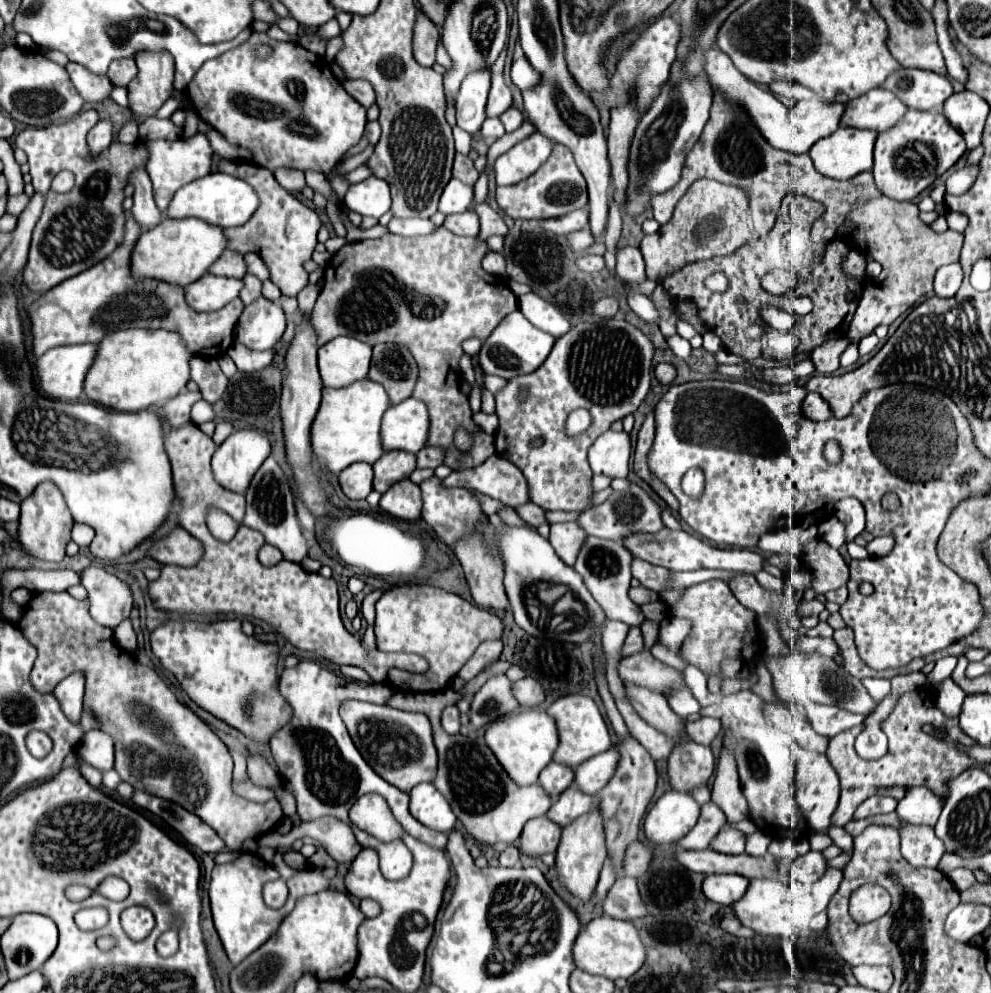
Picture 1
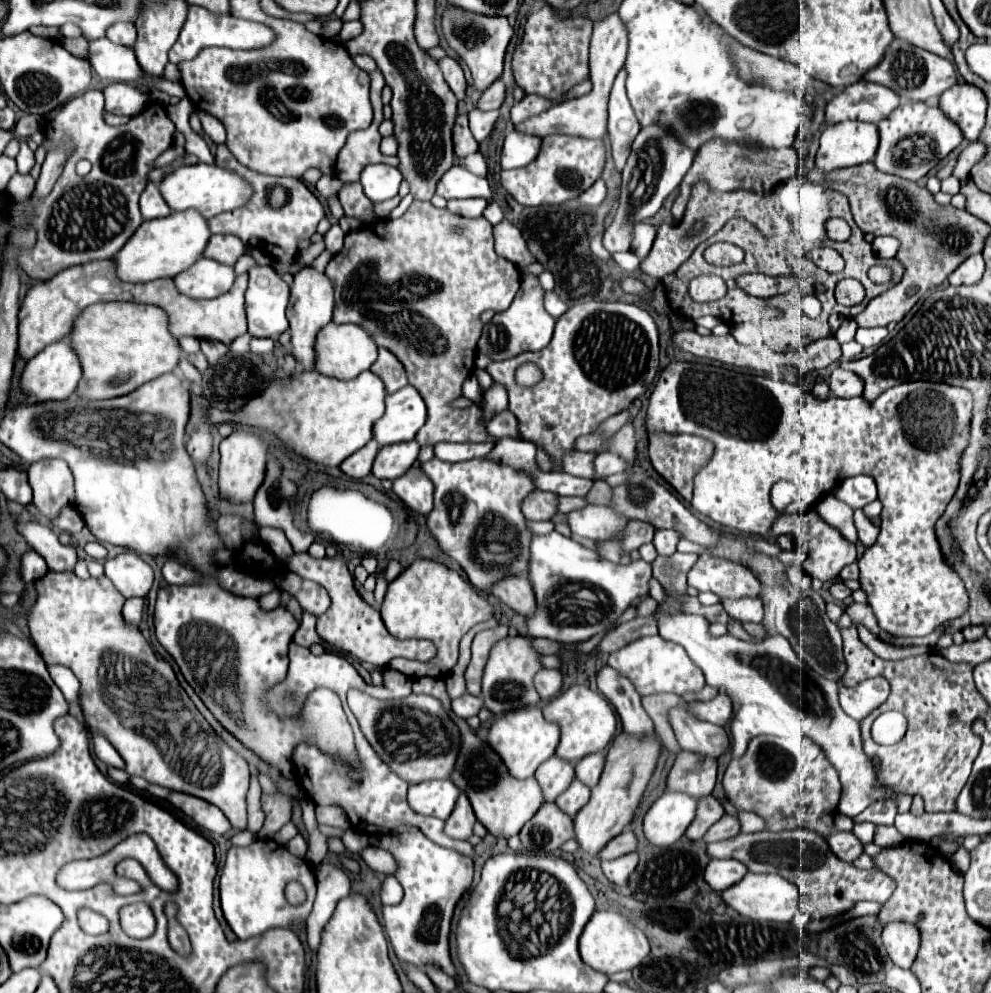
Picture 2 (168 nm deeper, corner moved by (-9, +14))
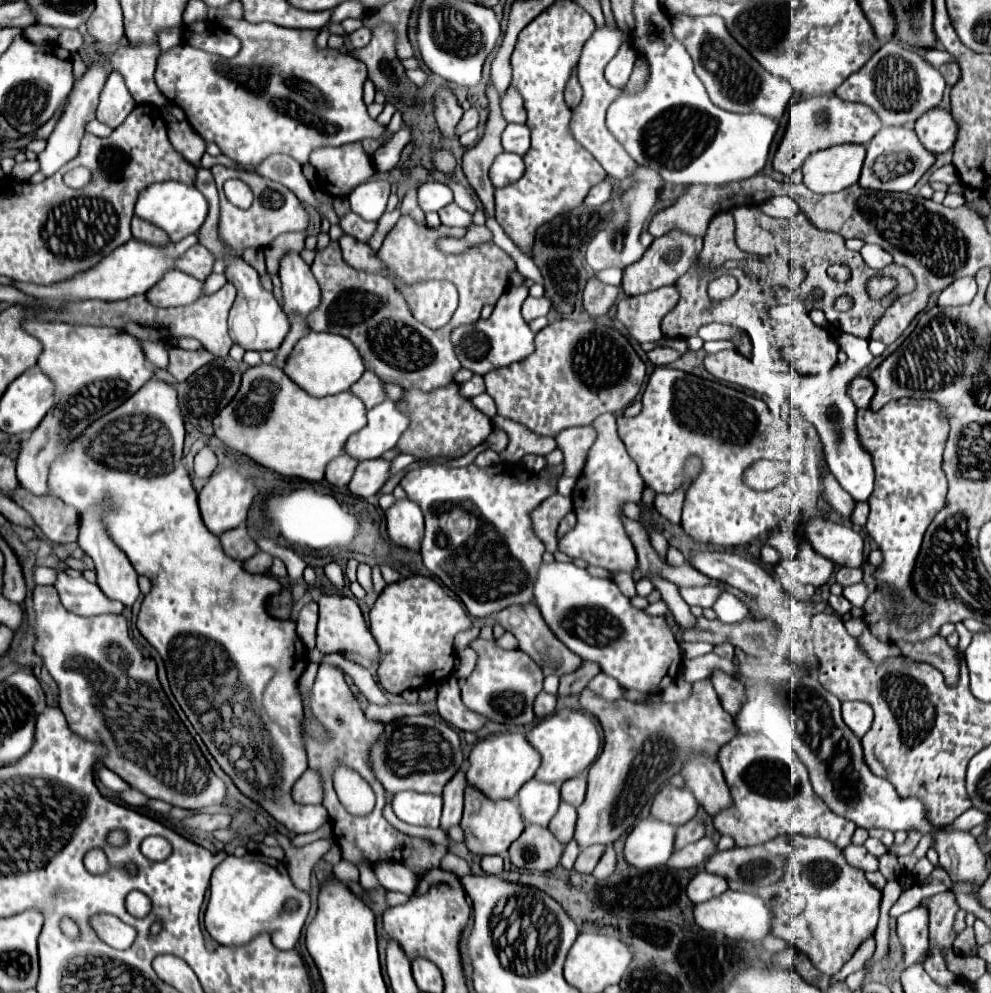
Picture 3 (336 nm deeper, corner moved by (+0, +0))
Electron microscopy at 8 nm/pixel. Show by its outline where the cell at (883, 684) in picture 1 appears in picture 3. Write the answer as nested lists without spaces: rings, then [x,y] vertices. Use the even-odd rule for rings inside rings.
[[[843,702],[845,724],[861,738],[873,722],[873,708],[865,702]]]

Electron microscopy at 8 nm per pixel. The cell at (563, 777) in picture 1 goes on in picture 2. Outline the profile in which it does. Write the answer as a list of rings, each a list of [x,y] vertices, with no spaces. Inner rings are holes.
[[[552,756],[542,766],[538,766],[536,780],[542,786],[544,800],[554,802],[556,796],[562,794],[574,780],[574,764],[558,756]]]

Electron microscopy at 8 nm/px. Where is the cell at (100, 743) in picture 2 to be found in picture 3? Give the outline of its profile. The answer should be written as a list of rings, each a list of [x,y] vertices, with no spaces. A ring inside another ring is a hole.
[[[101,766],[97,774],[99,774],[99,780],[101,780],[107,788],[111,788],[111,790],[115,790],[115,792],[123,792],[123,790],[129,790],[129,788],[131,788],[123,778],[119,778],[115,772],[111,772],[111,770],[105,768],[105,766]]]

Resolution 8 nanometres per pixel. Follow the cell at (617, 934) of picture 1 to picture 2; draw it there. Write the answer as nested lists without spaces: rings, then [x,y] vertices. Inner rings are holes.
[[[596,910],[580,936],[582,960],[590,968],[604,972],[608,976],[614,972],[636,968],[648,954],[650,954],[650,944],[646,934],[630,918],[614,910]]]

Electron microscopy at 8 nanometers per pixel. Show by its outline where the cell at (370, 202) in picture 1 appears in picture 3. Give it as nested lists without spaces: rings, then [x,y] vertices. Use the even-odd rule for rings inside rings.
[[[369,180],[359,184],[351,194],[351,210],[361,216],[363,220],[379,220],[385,212],[387,198],[389,198],[391,184],[387,180]]]

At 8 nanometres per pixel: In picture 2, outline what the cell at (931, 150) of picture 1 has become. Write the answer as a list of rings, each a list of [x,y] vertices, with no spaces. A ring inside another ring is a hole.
[[[924,102],[900,104],[888,118],[884,118],[878,124],[878,130],[880,146],[874,158],[876,168],[912,182],[926,176],[940,160],[944,160],[964,140],[964,134],[958,128],[958,124],[946,118],[940,106],[928,106]]]

